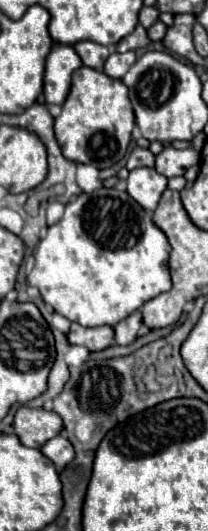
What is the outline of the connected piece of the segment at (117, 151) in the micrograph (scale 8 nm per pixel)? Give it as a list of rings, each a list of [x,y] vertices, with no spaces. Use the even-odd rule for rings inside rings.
[[[82,66],[72,74],[72,86],[60,116],[54,120],[56,142],[62,154],[72,162],[110,168],[120,162],[128,150],[134,128],[134,110],[128,98],[128,88],[122,80],[110,78],[100,70]]]

